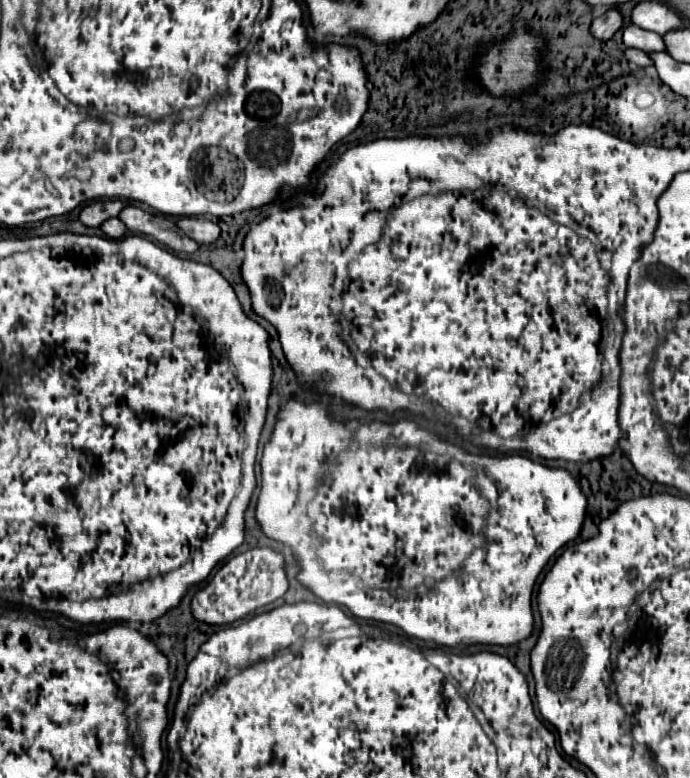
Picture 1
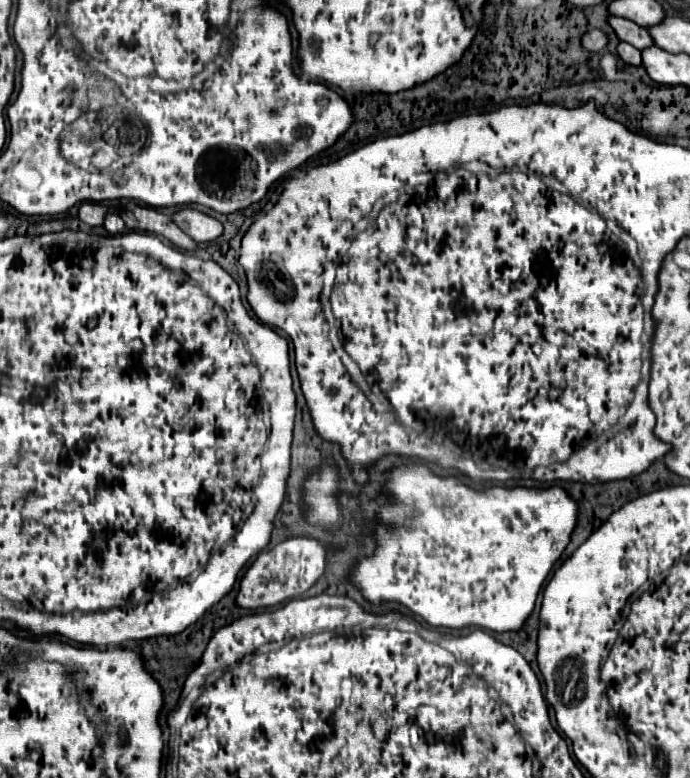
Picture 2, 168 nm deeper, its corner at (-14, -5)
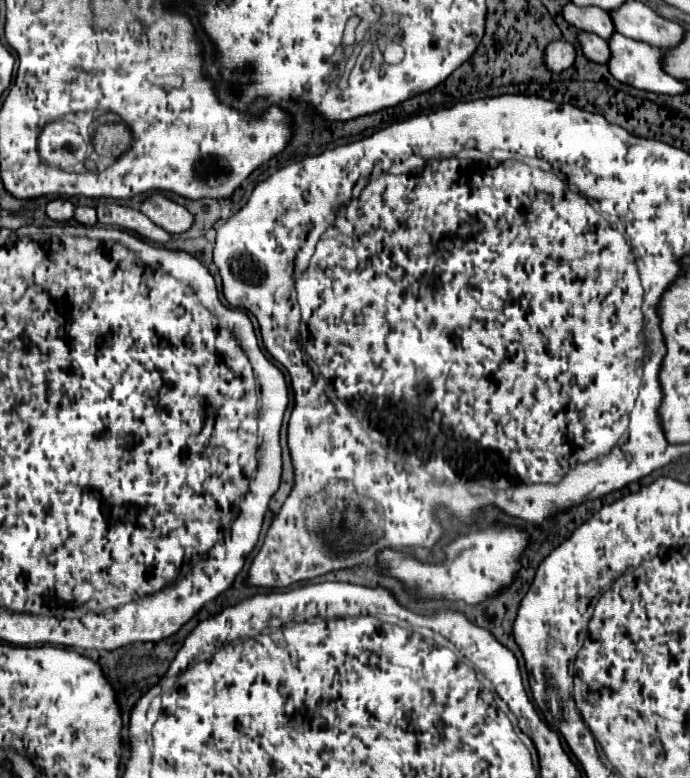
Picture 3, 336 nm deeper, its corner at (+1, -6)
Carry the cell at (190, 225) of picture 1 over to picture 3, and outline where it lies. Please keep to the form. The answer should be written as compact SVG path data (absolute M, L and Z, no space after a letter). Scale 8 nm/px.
M154 192L142 200L140 212L144 212L154 224L170 234L184 232L192 226L192 214L184 206L168 200L162 192Z

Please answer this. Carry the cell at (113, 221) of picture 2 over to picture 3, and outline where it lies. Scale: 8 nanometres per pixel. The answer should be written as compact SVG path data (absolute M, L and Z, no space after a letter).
M76 206L74 220L78 224L84 224L84 226L94 226L98 222L96 220L96 210L94 208L88 208L88 206Z

